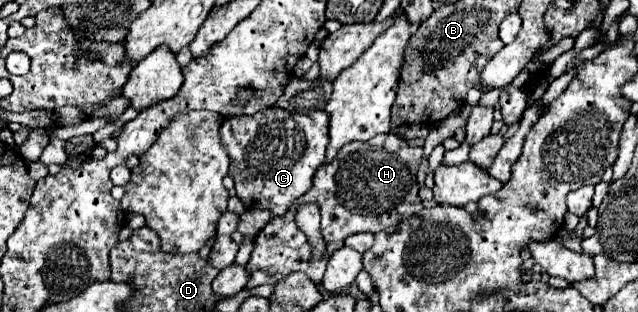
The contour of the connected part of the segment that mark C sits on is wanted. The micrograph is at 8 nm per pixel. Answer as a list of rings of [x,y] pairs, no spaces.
[[[265,108],[253,116],[227,118],[219,130],[221,144],[229,154],[229,174],[245,206],[267,208],[275,216],[283,216],[291,204],[311,188],[315,170],[325,162],[327,128],[329,114],[325,112],[289,116],[287,110]]]

